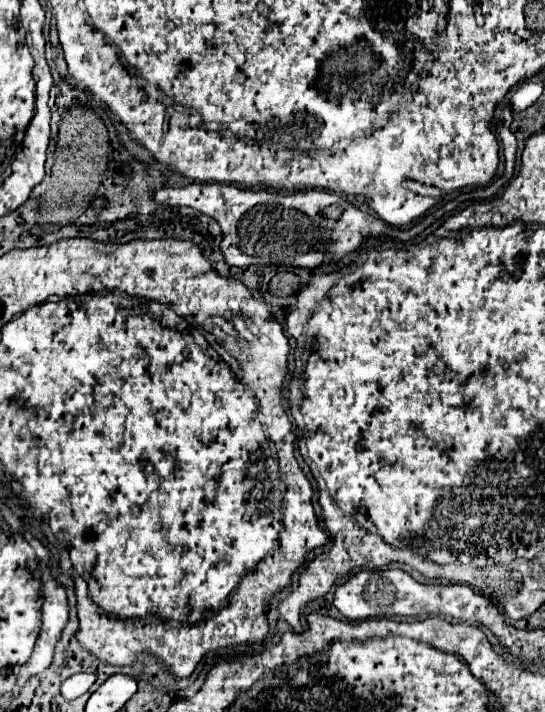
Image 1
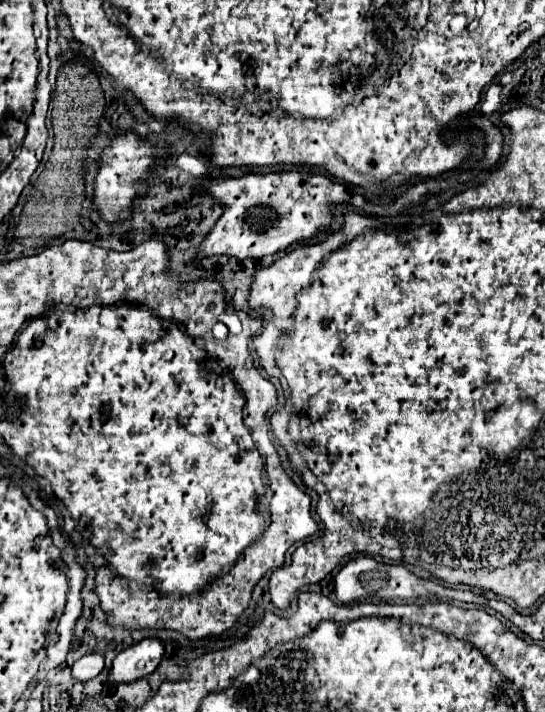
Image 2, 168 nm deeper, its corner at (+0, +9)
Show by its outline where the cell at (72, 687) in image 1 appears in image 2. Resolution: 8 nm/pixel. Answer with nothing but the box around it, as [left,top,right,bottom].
[72,653,104,681]

